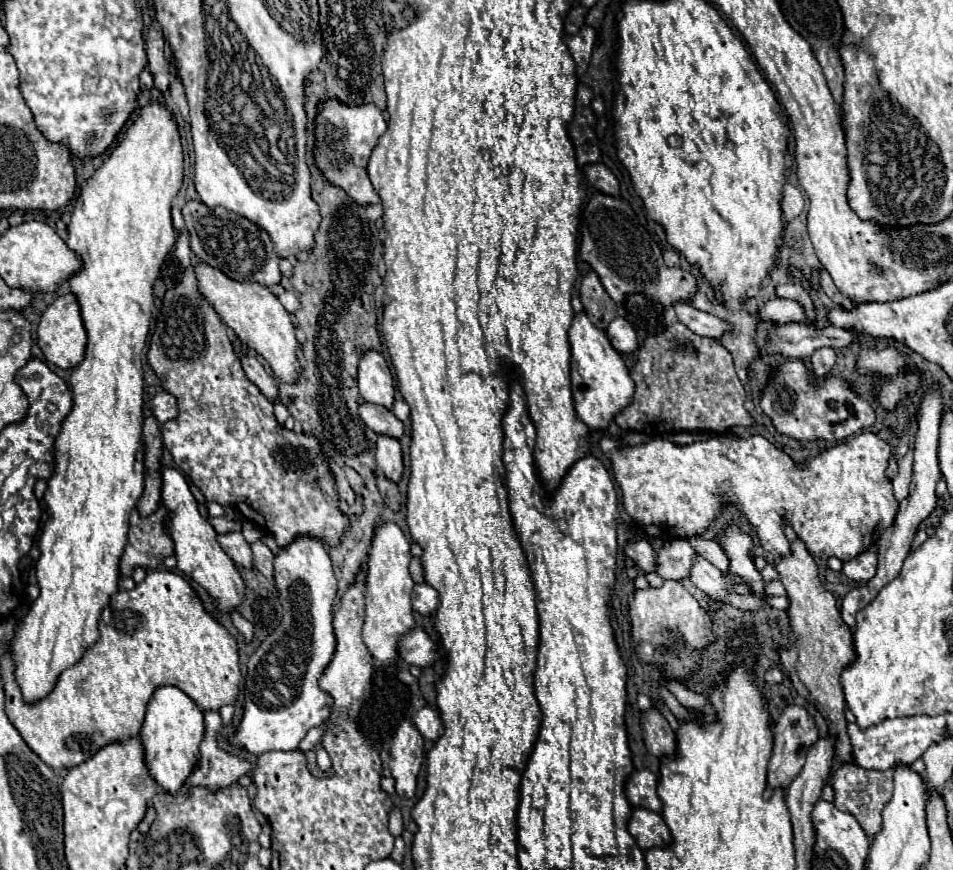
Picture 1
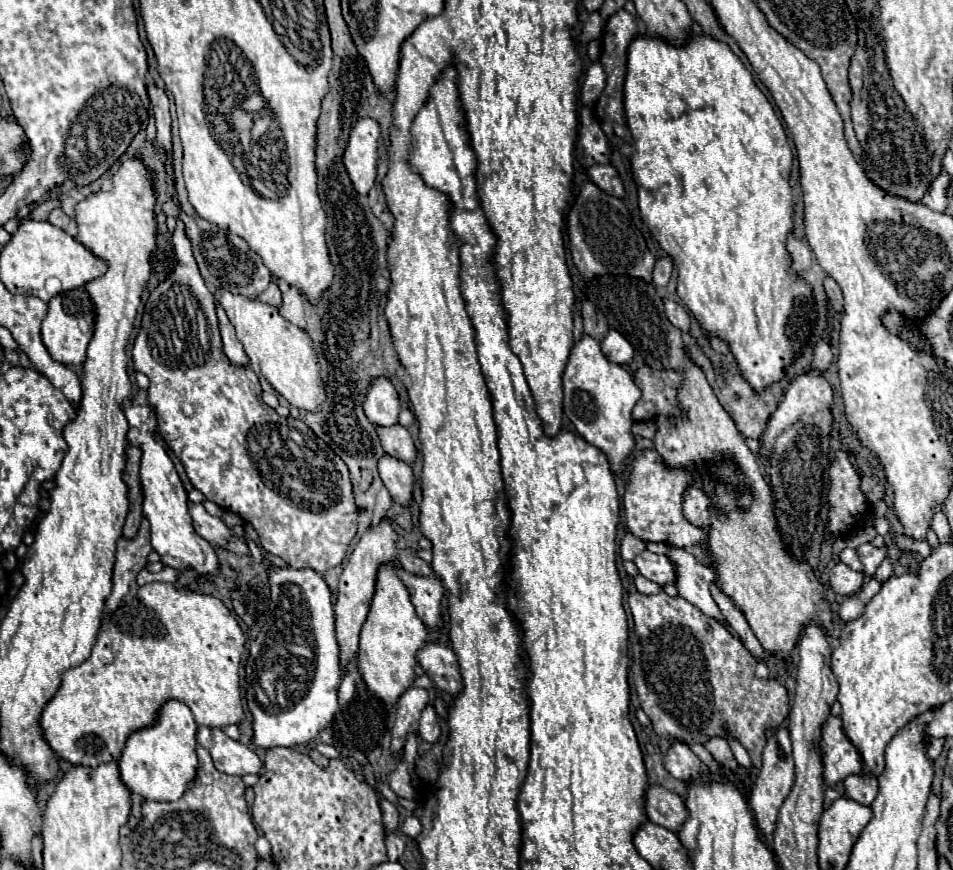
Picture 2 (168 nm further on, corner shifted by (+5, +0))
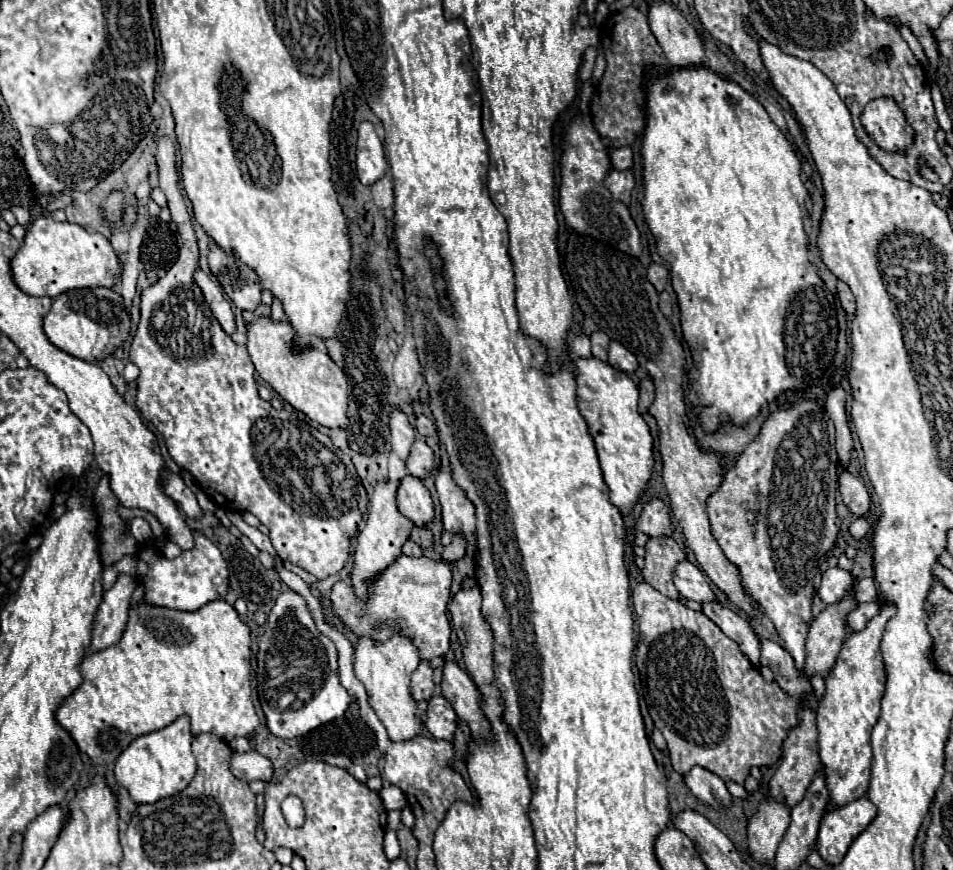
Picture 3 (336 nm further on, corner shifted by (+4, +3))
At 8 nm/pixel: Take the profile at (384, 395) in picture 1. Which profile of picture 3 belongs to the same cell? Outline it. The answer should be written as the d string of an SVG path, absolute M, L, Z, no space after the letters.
M395 406L389 414L389 430L391 430L393 450L399 454L401 460L405 460L409 454L409 448L415 440L415 428L411 426L411 422L407 420L405 412L399 406Z

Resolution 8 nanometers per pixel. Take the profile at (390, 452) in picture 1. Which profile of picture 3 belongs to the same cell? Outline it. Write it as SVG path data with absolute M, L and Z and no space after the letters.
M411 474L403 476L399 482L397 508L417 526L427 526L427 522L433 518L431 494L425 488L425 484Z

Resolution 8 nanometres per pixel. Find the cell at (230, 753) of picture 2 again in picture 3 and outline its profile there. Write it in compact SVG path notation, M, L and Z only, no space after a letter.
M233 750L229 758L229 768L231 768L231 774L243 782L273 778L271 762L265 756L261 756L257 750L247 750L247 752Z

